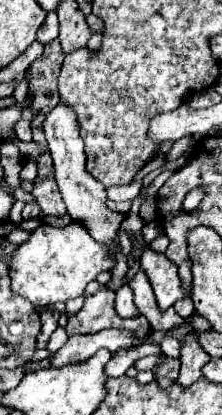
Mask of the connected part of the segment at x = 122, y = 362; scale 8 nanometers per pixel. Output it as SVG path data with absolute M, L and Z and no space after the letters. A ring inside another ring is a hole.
M142 344L128 350L118 351L107 363L105 372L108 377L120 377L125 375L130 366L138 359L146 356L155 355L161 352L161 347L157 344Z

